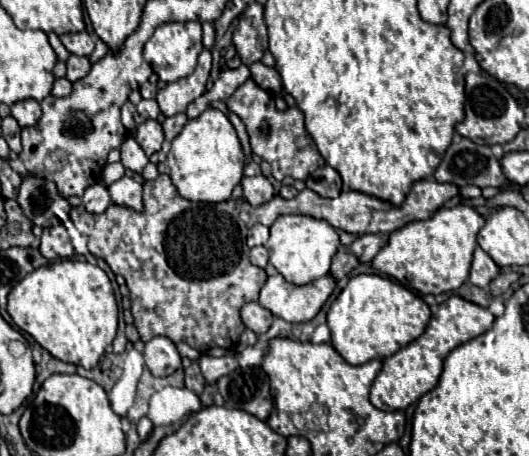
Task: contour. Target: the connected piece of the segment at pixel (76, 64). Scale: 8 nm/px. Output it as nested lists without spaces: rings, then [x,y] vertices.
[[[69,56],[67,60],[67,80],[75,82],[79,78],[83,78],[91,68],[91,62],[89,58],[83,58],[83,56]]]

